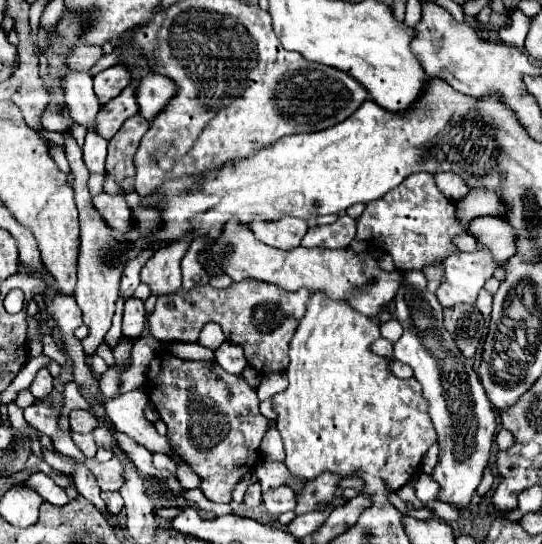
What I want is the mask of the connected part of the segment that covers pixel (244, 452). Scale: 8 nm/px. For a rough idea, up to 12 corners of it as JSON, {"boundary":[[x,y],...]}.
{"boundary":[[160,352],[146,394],[212,502],[262,460],[256,388]]}

